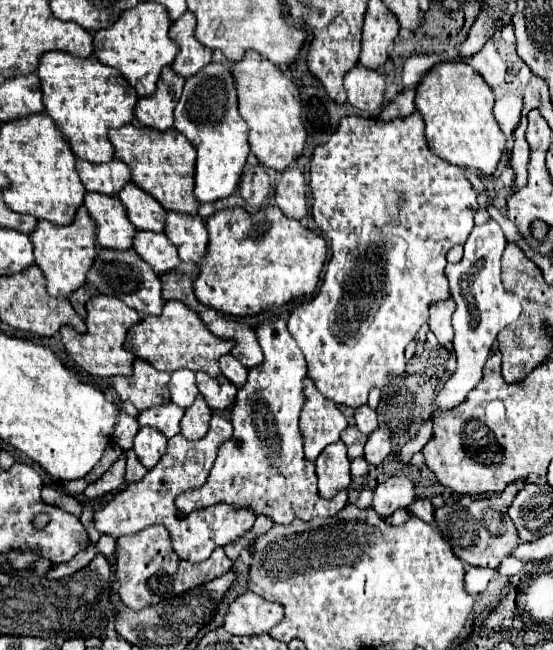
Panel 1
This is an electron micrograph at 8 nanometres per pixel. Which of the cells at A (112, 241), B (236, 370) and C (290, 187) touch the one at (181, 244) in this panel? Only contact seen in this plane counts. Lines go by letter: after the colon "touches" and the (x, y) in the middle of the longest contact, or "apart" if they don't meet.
A: apart
B: apart
C: apart

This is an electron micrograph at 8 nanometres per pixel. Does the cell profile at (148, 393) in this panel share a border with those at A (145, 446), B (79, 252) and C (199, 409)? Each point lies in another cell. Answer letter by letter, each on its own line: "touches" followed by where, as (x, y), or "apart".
A: apart
B: apart
C: apart

